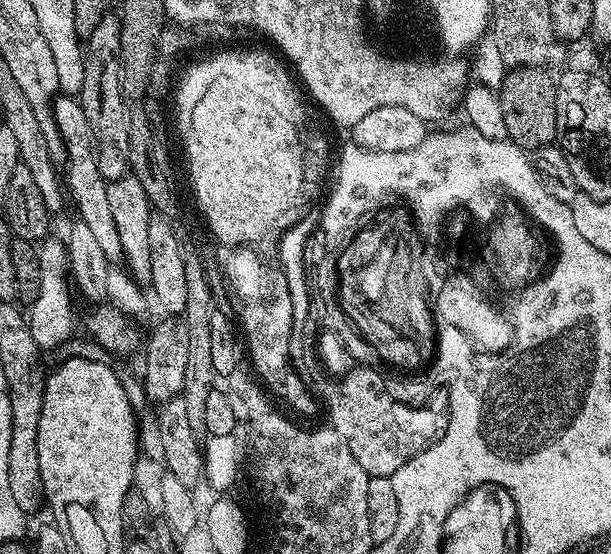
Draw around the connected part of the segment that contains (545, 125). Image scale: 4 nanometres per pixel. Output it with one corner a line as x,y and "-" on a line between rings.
536,65
513,67
508,72
505,82
499,85
508,140
526,151
536,151
544,145
554,144
558,140
555,111
557,83
554,74

